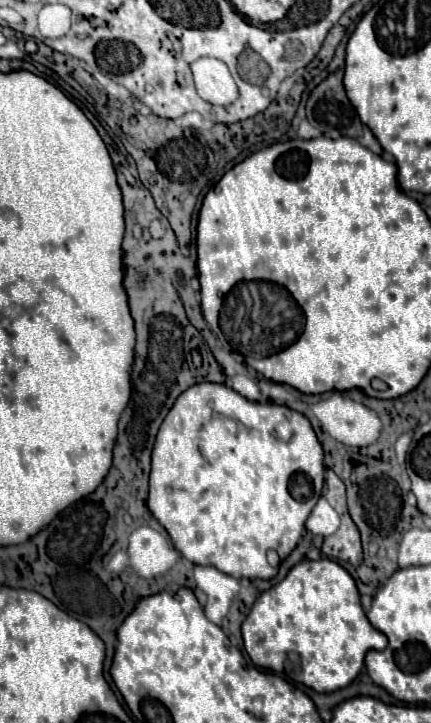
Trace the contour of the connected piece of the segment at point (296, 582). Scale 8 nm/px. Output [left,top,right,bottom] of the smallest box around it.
[242,560,388,692]

